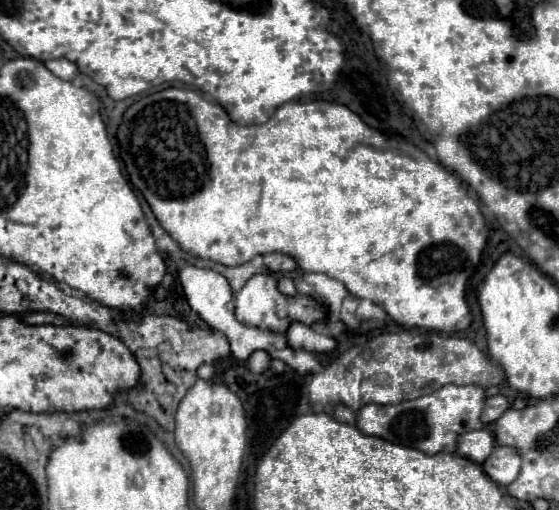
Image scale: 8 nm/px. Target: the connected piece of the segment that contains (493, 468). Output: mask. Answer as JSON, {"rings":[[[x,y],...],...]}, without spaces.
{"rings":[[[494,447],[494,455],[482,463],[482,469],[498,485],[510,485],[520,471],[520,455],[512,447]]]}

